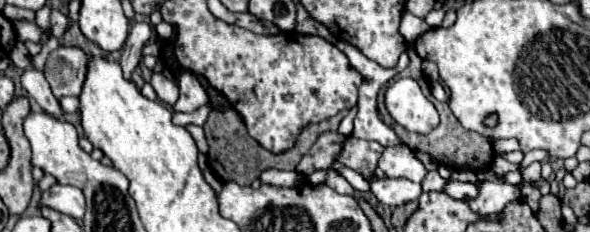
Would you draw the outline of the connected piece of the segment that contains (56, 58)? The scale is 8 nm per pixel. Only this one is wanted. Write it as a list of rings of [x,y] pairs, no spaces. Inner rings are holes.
[[[58,47],[48,55],[44,75],[54,97],[60,99],[64,95],[80,95],[82,81],[86,81],[88,61],[90,55],[80,47]]]

